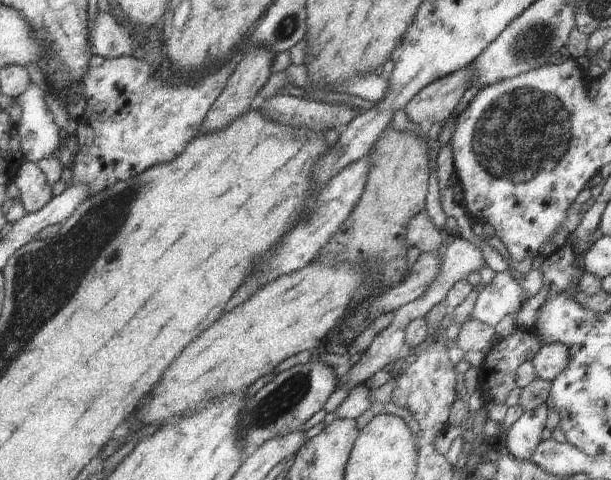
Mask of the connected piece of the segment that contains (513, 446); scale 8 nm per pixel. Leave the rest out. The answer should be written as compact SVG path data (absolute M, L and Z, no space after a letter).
M542 404L524 411L518 421L507 428L505 445L512 457L520 461L529 461L536 446L542 441L546 416L547 408Z

